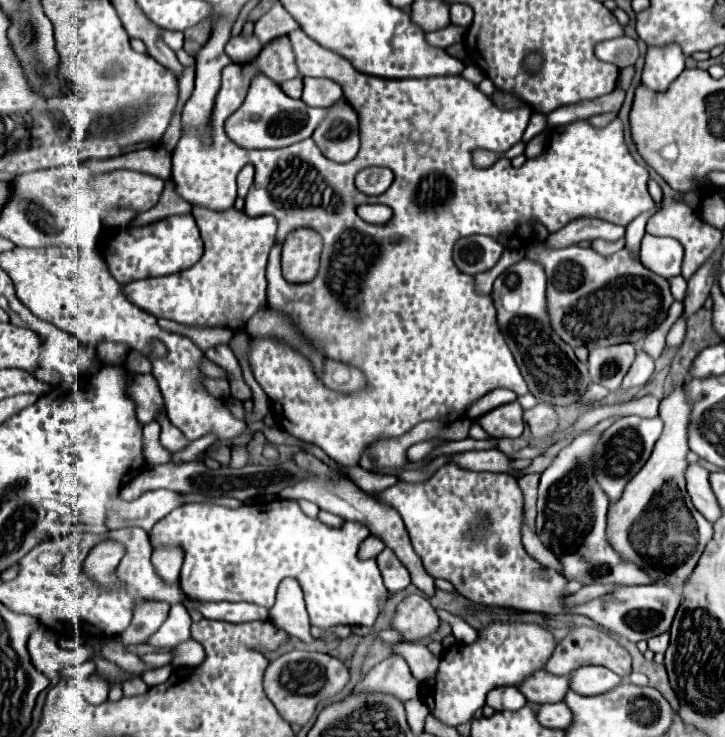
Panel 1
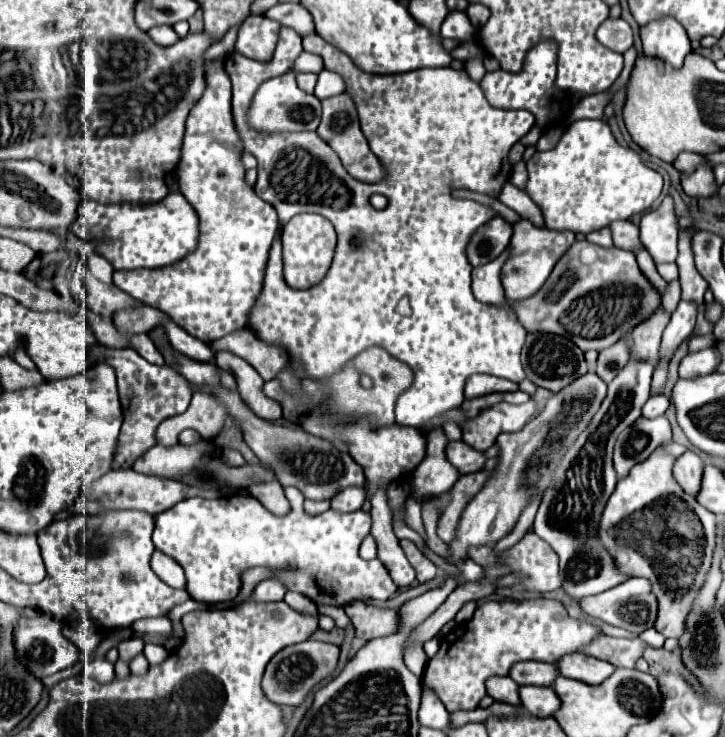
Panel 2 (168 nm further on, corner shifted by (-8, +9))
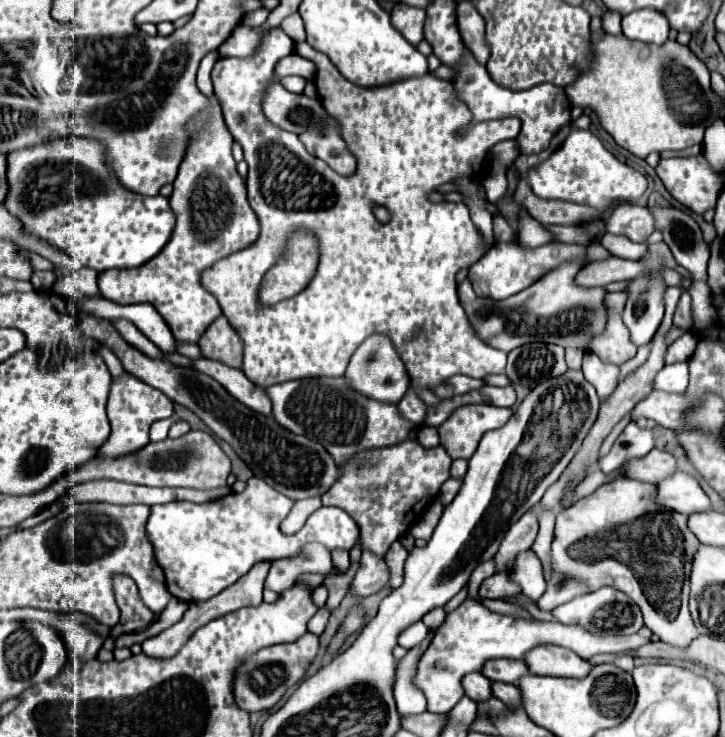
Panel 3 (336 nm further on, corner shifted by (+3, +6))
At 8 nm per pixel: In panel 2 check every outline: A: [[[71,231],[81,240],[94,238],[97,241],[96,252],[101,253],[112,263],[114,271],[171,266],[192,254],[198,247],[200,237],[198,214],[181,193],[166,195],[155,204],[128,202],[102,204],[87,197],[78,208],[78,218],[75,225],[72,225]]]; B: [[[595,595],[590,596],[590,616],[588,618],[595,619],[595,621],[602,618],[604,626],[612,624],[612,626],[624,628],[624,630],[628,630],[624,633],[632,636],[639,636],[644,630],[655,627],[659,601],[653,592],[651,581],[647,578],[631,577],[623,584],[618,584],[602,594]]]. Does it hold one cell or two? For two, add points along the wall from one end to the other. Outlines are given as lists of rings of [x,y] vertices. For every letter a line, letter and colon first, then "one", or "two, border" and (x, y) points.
A: one
B: one

